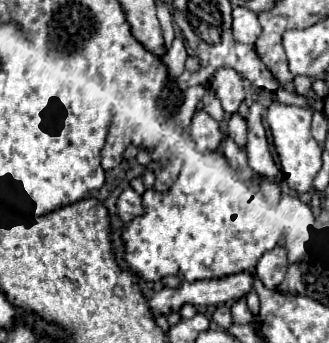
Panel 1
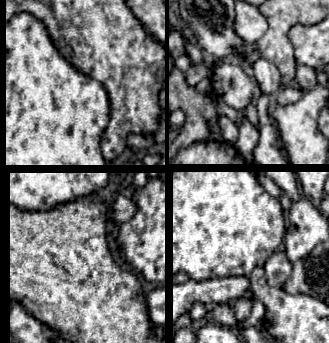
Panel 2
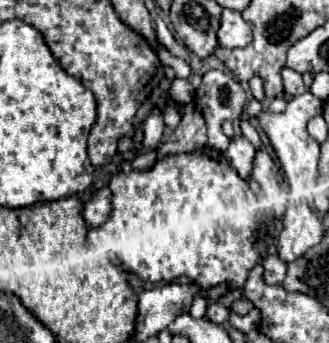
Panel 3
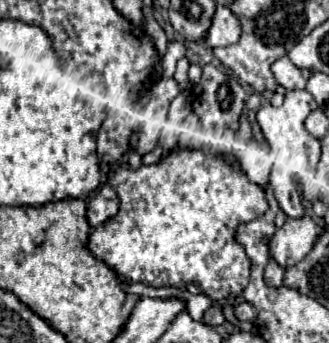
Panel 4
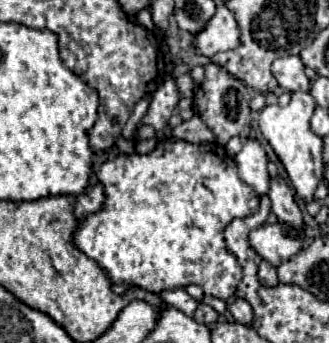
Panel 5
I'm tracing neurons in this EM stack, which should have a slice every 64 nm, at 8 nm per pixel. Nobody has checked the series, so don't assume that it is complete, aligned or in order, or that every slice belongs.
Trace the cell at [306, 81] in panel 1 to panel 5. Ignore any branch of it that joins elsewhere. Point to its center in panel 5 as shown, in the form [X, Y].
[290, 72]

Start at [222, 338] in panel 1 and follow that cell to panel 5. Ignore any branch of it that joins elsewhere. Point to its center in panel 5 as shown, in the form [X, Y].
[175, 329]

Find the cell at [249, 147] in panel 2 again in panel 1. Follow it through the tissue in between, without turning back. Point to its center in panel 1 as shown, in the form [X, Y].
[238, 126]

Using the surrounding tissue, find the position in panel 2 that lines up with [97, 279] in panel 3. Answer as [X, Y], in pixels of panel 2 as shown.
[101, 281]

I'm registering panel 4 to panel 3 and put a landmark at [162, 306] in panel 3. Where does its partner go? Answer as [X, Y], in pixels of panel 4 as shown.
[162, 309]

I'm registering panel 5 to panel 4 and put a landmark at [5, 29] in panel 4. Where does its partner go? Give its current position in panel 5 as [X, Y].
[10, 31]

